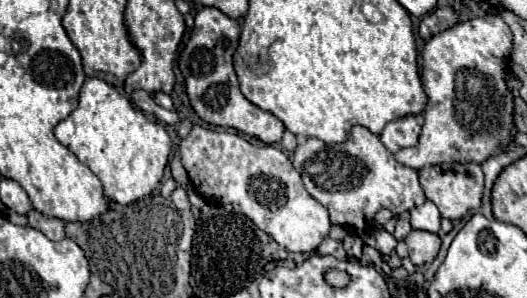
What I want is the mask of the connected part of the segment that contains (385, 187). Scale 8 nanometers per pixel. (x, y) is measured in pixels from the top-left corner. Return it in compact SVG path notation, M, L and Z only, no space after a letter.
M352 126L352 134L342 144L324 144L318 138L308 138L306 144L294 150L292 164L300 172L308 194L328 210L330 222L336 226L352 228L356 234L364 234L374 226L374 216L380 208L388 208L396 216L408 216L408 212L414 206L420 206L426 202L426 196L418 184L418 172L396 162L392 152L384 148L378 136L364 126Z

